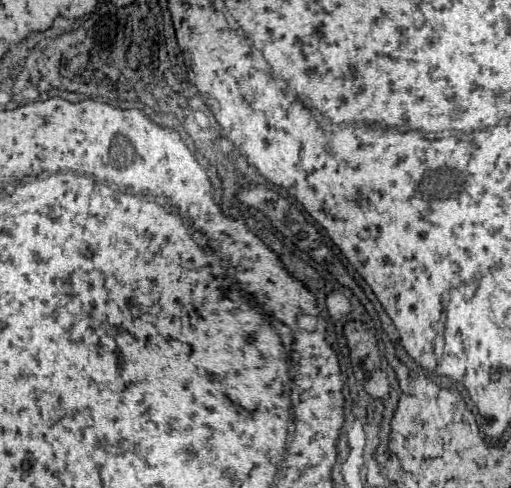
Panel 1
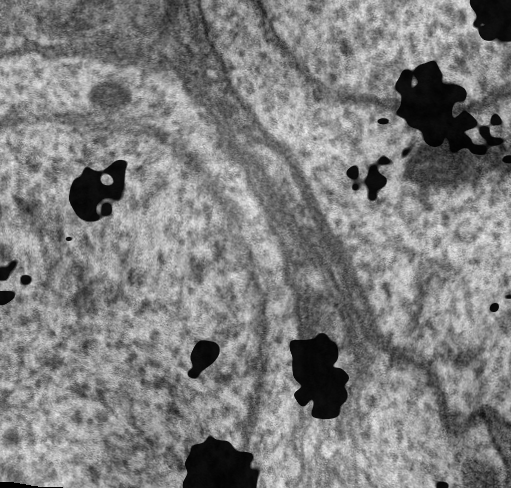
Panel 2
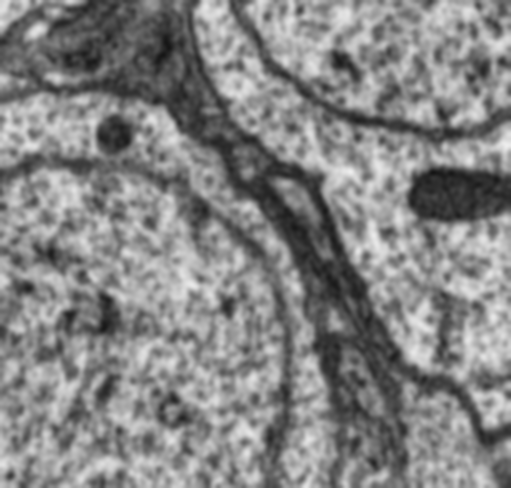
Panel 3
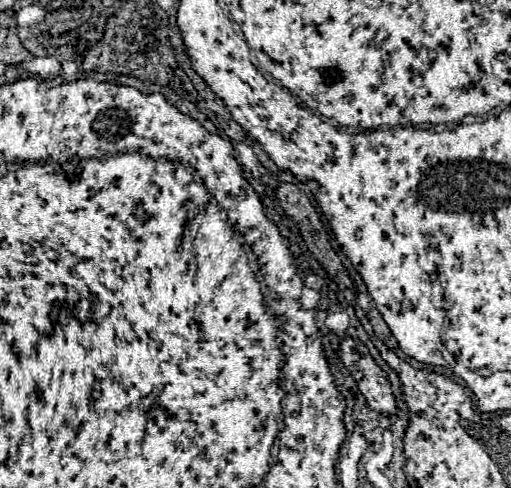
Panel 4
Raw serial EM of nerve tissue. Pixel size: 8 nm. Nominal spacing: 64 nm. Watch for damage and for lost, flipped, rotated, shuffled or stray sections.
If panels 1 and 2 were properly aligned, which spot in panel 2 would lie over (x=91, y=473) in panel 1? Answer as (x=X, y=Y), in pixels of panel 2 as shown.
(x=68, y=412)

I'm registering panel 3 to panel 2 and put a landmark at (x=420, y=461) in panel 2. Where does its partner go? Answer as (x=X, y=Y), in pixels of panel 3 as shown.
(x=459, y=479)

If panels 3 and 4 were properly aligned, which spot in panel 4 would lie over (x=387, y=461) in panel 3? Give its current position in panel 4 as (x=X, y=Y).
(x=386, y=442)

